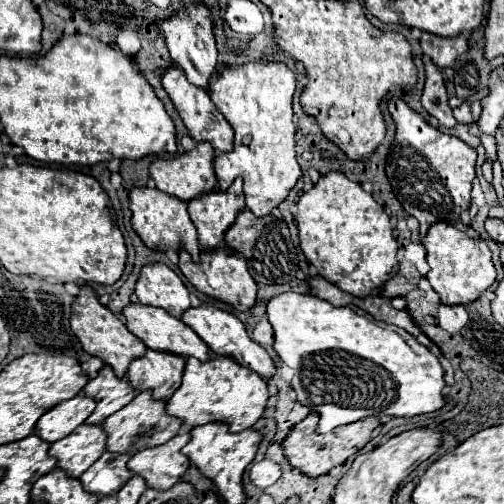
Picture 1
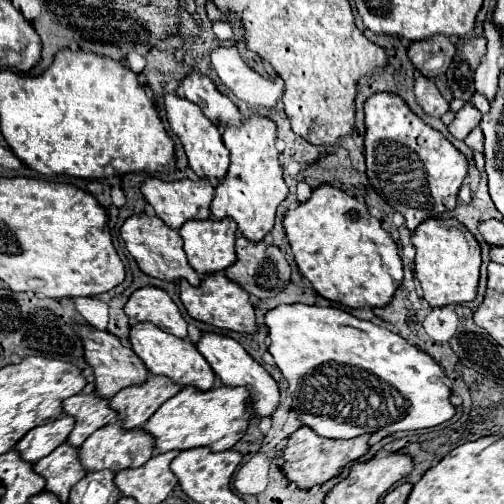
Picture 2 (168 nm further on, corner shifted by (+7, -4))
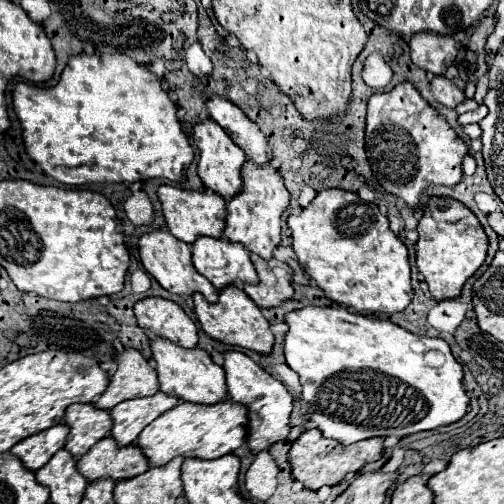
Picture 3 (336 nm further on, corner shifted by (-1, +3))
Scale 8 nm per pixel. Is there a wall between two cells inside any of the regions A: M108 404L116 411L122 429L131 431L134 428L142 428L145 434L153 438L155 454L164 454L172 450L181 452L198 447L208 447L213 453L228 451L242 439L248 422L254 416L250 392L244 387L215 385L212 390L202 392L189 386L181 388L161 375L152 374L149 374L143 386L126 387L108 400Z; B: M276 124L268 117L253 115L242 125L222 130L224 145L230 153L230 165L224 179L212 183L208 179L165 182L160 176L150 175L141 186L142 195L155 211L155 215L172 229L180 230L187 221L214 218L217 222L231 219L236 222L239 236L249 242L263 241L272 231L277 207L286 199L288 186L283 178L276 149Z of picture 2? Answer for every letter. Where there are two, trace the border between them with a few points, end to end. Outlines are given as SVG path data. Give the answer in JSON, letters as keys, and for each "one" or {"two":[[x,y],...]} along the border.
{"A":{"two":[[181,390],[164,402],[141,427]]},"B":{"two":[[215,185],[214,196],[209,204],[211,217]]}}

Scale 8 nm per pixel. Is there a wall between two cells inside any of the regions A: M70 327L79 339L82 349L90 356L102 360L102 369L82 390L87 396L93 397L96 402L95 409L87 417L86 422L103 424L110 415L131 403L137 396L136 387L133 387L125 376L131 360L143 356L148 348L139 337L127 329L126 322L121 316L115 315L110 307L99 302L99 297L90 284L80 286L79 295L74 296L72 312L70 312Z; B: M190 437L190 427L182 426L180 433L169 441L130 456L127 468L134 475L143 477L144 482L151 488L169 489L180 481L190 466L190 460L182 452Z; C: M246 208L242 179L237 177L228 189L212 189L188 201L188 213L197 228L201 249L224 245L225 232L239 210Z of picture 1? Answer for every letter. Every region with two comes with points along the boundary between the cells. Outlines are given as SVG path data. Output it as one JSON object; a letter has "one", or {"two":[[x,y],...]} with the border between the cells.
{"A":{"two":[[103,364],[108,364],[117,375],[124,377]]},"B":"one","C":"one"}

